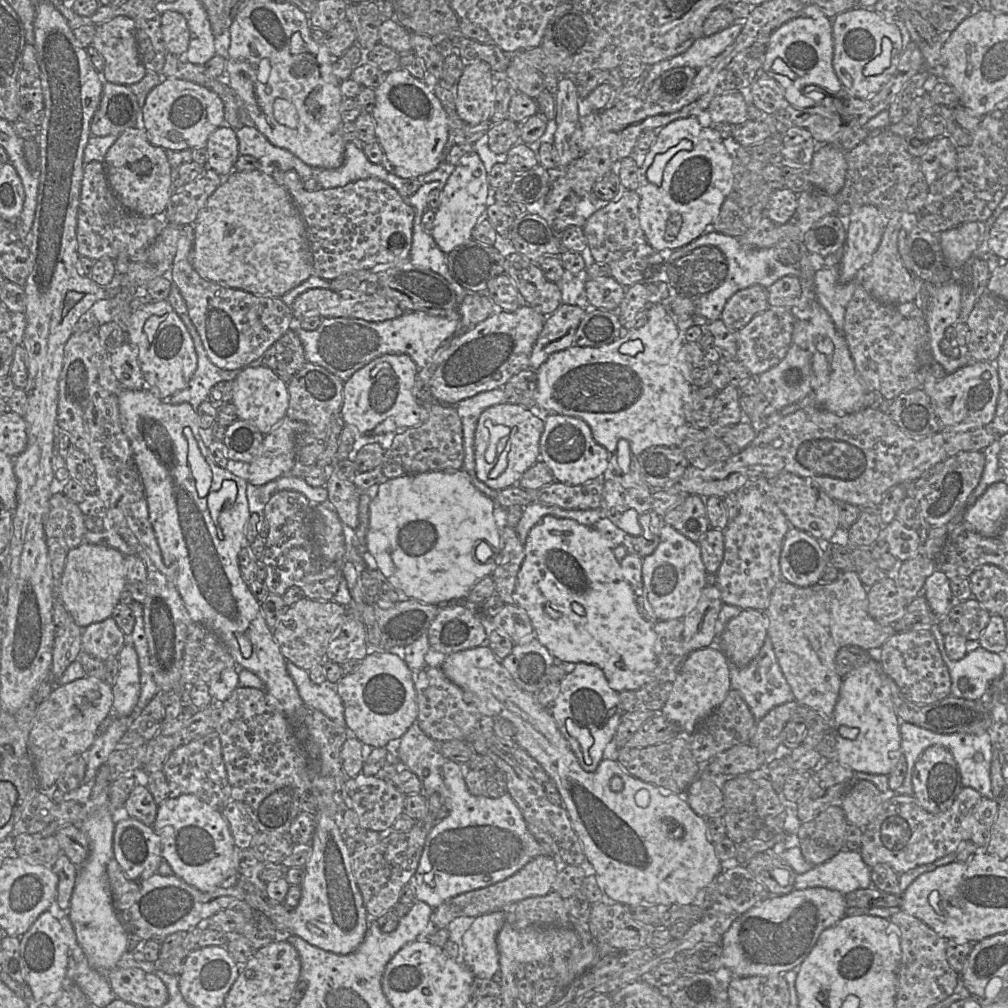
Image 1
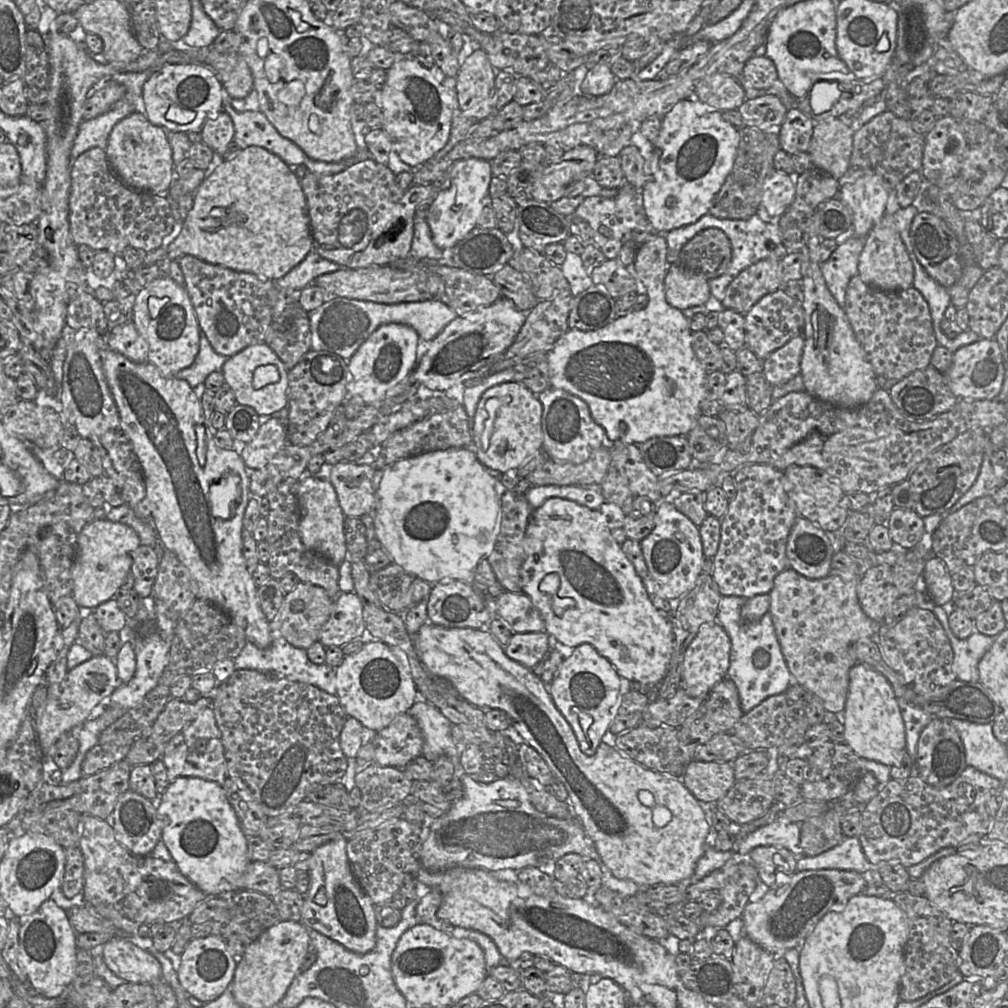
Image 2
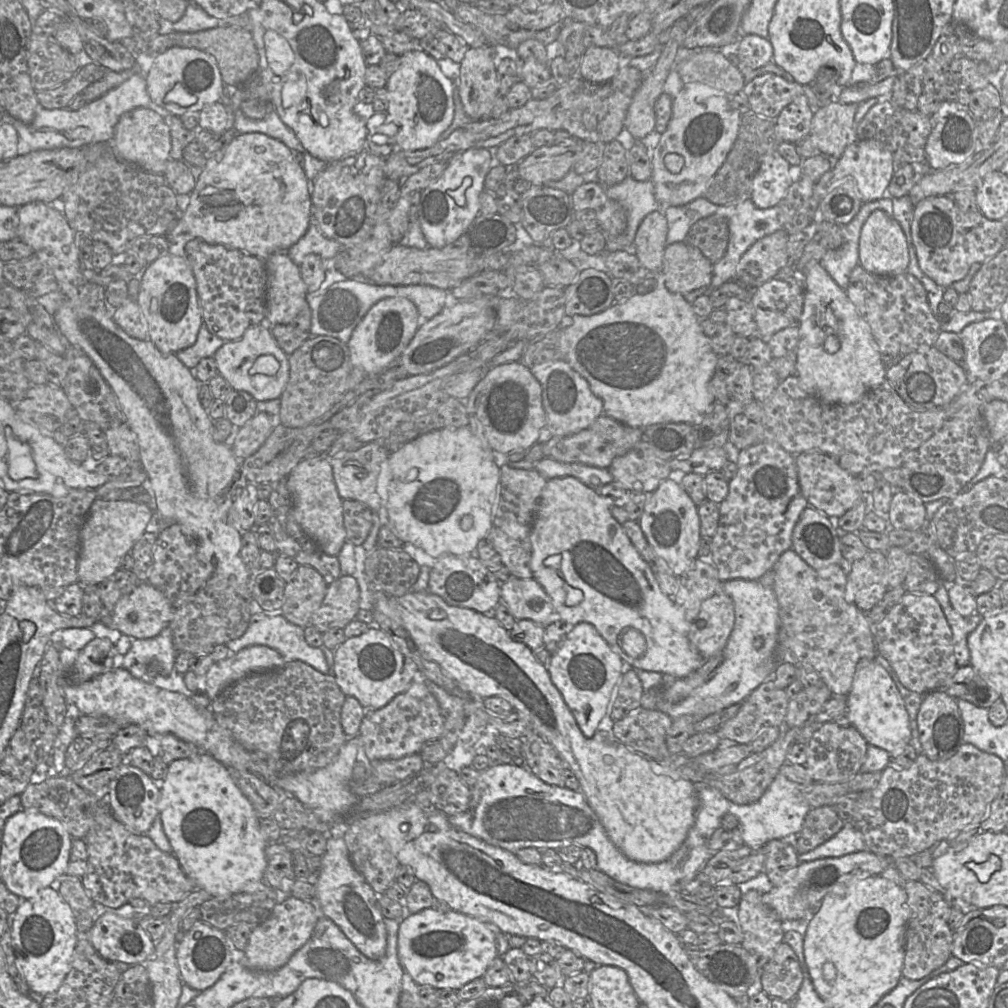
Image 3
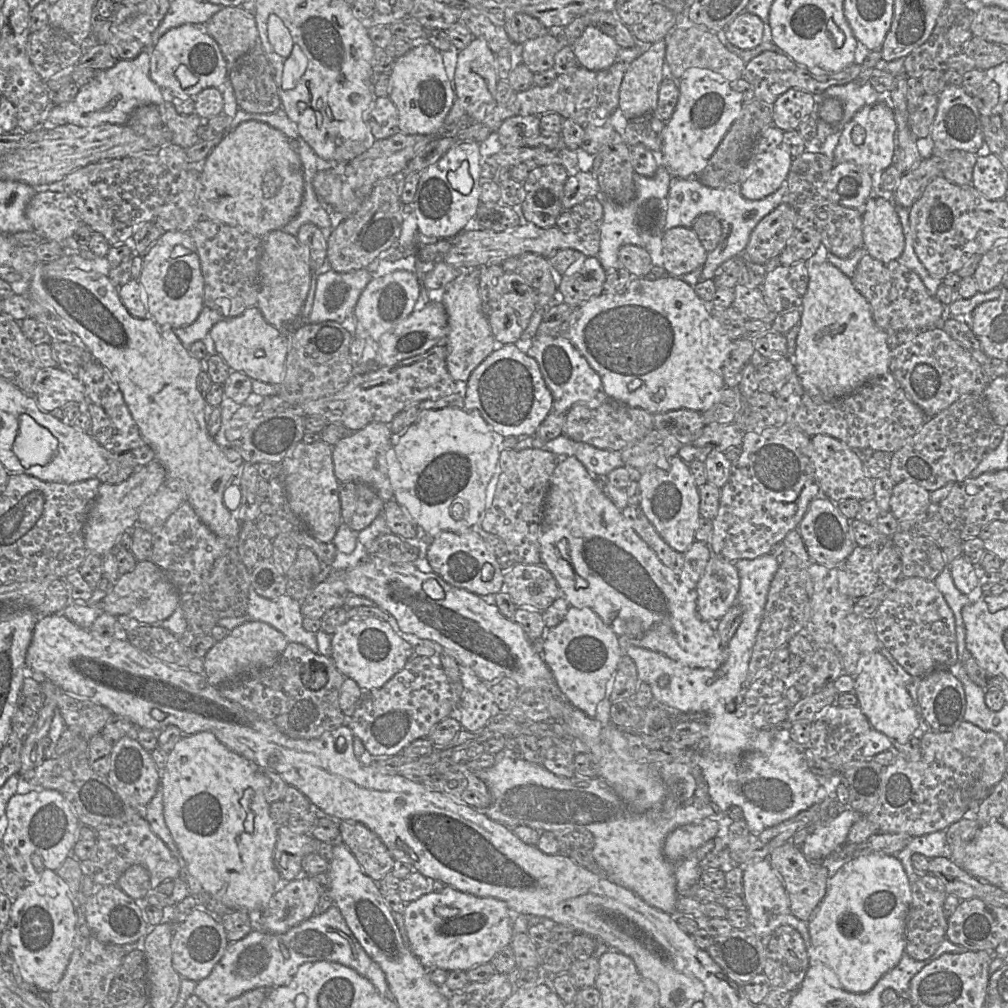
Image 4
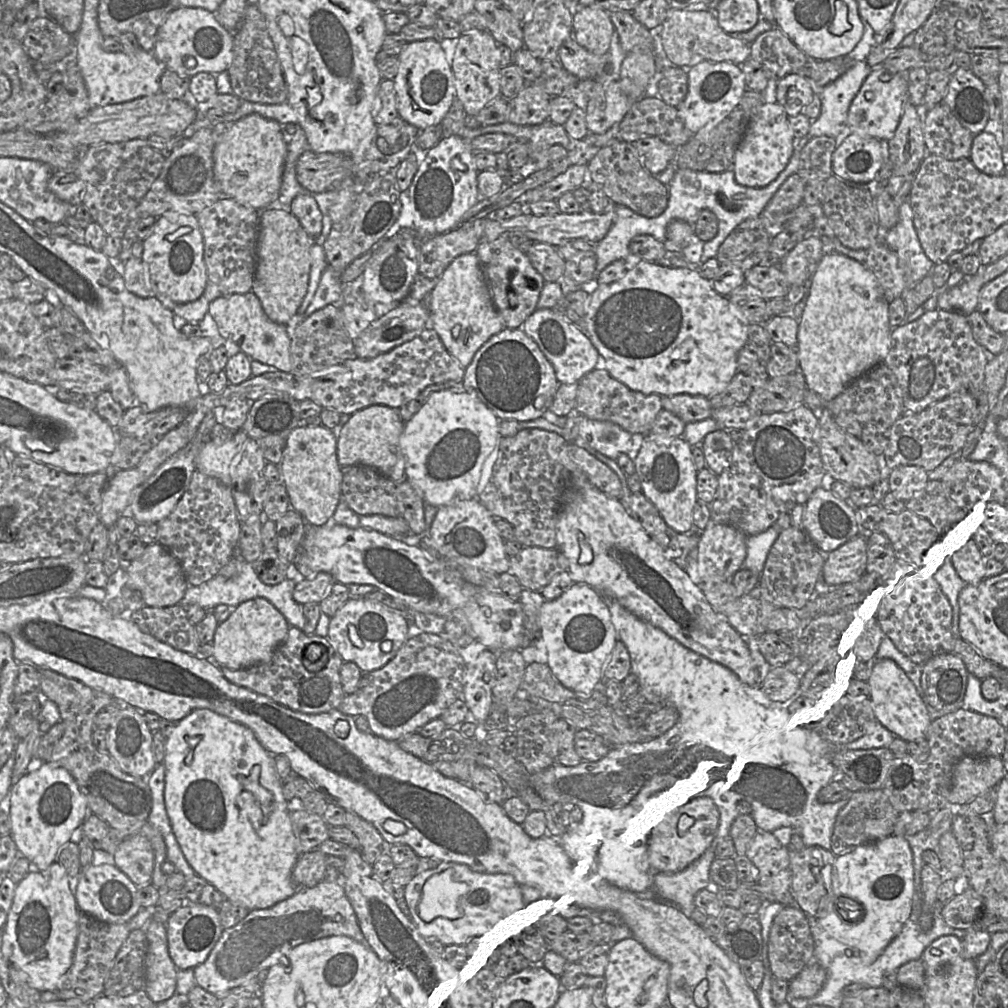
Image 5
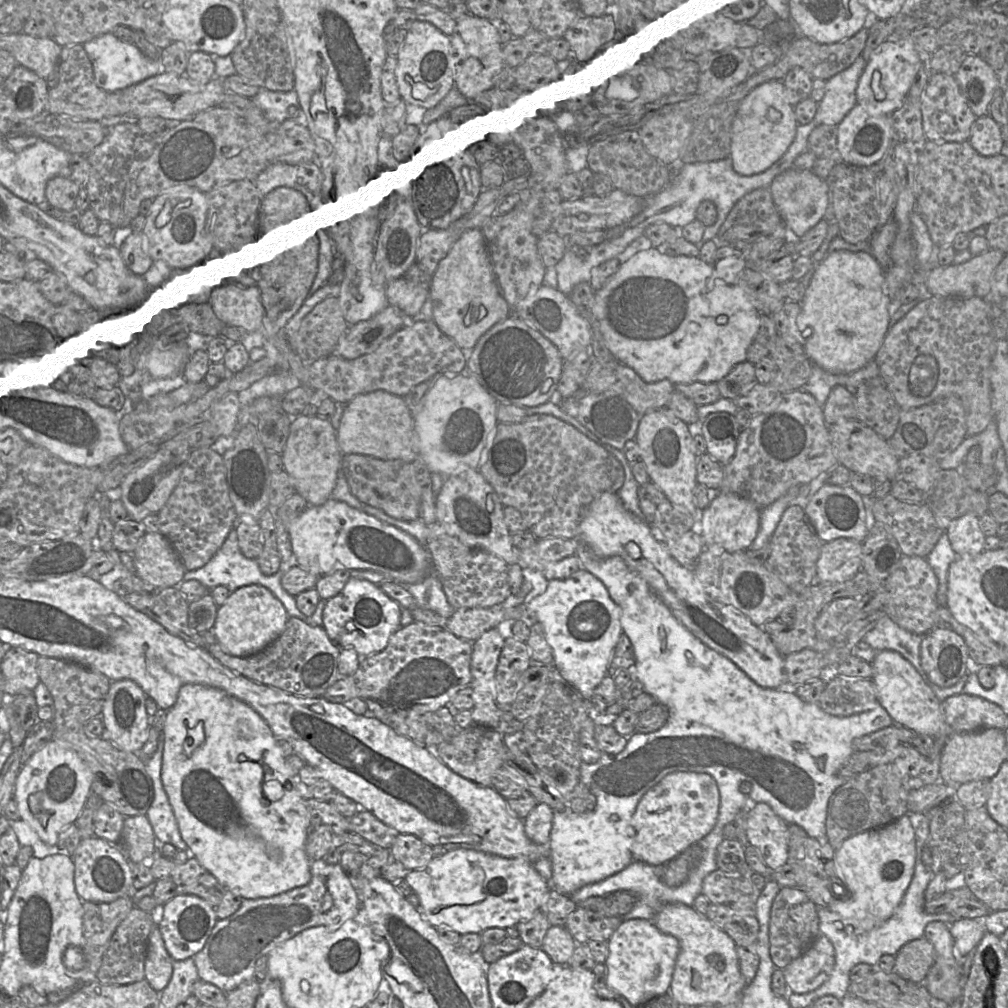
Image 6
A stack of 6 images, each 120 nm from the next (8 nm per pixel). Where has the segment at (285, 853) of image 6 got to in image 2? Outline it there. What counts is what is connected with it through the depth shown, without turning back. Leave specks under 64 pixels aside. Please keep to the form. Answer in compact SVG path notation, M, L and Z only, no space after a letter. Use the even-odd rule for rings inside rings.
M178 777L168 784L162 794L157 794L153 801L159 820L164 822L161 840L181 874L207 895L226 895L239 890L242 876L251 861L247 851L247 837L241 830L233 807L227 801L222 785L197 777Z

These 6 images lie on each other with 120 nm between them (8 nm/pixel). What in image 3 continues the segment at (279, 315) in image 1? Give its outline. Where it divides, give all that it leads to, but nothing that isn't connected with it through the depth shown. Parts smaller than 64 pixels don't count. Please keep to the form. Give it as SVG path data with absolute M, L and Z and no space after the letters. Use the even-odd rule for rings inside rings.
M194 238L185 246L196 279L202 319L208 330L224 342L236 341L252 326L266 324L267 271L265 262L238 249Z

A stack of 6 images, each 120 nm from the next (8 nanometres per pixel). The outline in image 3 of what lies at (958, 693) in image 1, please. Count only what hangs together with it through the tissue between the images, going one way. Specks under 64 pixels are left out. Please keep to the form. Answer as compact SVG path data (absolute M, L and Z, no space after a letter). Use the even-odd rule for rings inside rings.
M943 583L935 593L935 598L940 604L944 615L951 627L955 645L955 656L958 667L971 664L970 650L968 646L968 637L975 630L982 620L978 612L970 616L960 615L952 606L948 584Z

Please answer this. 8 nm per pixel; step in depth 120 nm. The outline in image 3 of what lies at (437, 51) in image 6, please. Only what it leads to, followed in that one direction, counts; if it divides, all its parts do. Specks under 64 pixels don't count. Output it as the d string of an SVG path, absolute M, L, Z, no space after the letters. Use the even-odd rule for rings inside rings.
M418 47L400 55L400 64L389 76L386 90L387 114L398 128L398 149L415 151L435 145L454 117L452 83L441 71L437 60Z

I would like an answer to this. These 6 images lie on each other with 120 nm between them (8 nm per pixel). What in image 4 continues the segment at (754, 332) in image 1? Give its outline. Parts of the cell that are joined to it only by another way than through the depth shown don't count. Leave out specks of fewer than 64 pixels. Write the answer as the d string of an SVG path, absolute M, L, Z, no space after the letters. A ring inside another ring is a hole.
M806 262L780 265L766 273L760 289L765 302L775 315L800 310L807 291L809 271Z

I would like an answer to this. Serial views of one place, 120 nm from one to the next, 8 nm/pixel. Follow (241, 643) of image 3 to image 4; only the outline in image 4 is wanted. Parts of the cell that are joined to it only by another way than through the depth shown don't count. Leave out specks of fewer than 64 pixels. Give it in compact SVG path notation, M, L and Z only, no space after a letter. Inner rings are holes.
M254 588L249 589L249 601L245 615L249 621L261 621L269 624L279 632L281 632L289 642L302 644L315 653L319 653L319 648L316 636L313 633L306 631L303 627L304 616L301 612L301 607L297 600L287 594L281 595L276 599L267 599L256 593Z

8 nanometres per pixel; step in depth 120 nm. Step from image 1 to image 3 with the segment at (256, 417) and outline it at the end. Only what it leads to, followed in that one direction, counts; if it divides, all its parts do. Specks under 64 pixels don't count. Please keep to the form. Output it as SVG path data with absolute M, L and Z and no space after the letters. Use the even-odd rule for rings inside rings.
M267 323L250 327L240 339L224 342L213 357L218 372L232 389L245 391L256 401L280 399L289 379L289 356L279 347L270 328Z

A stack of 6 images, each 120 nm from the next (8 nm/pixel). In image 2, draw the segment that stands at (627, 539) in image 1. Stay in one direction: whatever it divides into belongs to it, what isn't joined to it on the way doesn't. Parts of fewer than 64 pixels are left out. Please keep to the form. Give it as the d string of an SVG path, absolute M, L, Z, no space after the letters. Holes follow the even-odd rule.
M645 497L632 501L631 514L626 515L623 521L627 538L641 542L652 532L658 504L659 502L652 502Z

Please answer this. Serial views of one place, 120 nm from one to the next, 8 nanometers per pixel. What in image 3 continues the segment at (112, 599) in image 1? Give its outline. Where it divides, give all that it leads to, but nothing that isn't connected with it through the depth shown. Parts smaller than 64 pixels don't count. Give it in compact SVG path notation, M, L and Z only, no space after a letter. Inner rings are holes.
M103 500L92 503L80 530L78 582L81 585L100 585L121 567L123 557L151 526L152 510L147 504L130 500Z

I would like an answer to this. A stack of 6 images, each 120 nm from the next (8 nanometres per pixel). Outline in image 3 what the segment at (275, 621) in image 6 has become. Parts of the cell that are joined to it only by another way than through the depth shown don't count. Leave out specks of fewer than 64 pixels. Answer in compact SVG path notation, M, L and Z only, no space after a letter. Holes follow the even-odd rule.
M253 645L213 662L205 676L198 676L198 692L213 701L247 675L276 670L285 664L282 655L267 646Z

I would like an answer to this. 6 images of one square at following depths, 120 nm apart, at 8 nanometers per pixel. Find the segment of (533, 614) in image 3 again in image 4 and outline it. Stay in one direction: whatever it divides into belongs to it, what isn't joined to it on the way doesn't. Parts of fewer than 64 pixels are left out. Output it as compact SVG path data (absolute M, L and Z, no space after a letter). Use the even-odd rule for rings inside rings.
M514 564L504 573L503 590L508 592L518 608L530 608L541 613L561 596L559 586L552 573L543 564Z

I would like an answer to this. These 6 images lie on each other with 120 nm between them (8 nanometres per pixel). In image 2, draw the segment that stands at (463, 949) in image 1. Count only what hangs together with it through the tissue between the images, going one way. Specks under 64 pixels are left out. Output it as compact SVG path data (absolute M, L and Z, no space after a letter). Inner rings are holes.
M437 914L432 920L426 921L426 924L431 925L437 930L443 931L458 939L469 939L477 943L484 952L485 963L487 968L493 969L504 962L504 959L499 952L494 941L485 934L475 930L469 930L461 927L454 927L451 924L439 920Z

